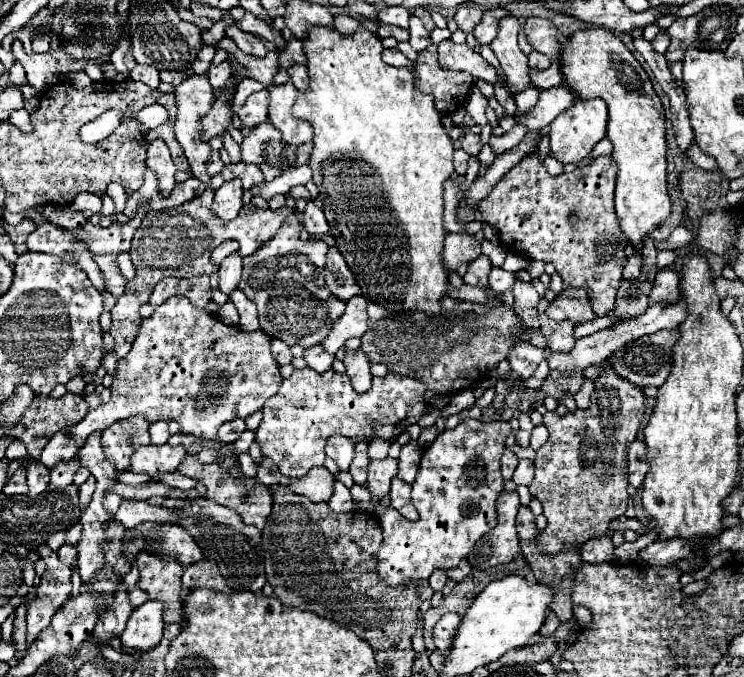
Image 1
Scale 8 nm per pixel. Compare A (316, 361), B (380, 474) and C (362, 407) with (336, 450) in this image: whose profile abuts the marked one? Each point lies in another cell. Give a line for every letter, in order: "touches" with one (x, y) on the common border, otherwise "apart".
A: apart
B: apart
C: touches (337, 433)

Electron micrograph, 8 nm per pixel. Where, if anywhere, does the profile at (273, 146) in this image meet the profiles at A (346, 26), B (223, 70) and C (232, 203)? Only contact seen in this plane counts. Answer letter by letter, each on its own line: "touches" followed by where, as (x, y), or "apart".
A: apart
B: apart
C: apart

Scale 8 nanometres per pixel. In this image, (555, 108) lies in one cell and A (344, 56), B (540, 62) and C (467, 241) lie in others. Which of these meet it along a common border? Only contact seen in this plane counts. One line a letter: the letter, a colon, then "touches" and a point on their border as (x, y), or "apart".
A: apart
B: apart
C: apart

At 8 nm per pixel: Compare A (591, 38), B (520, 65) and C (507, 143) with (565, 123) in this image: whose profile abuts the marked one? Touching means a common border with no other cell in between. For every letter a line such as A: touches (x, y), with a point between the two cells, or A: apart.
A: touches (606, 107)
B: apart
C: apart

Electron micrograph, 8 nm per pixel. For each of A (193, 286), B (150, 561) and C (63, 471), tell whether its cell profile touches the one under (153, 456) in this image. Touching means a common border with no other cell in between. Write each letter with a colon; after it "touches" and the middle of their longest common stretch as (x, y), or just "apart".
A: apart
B: apart
C: apart

